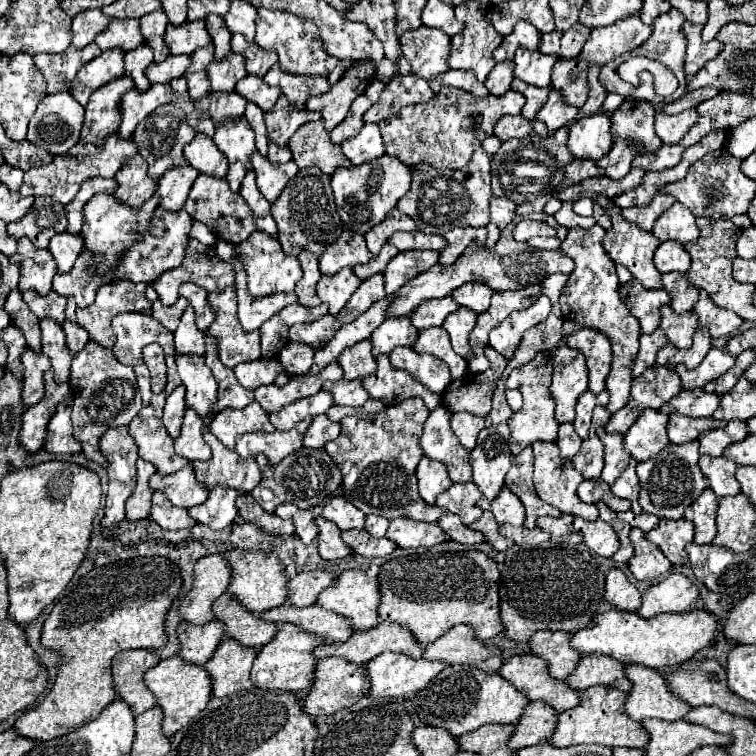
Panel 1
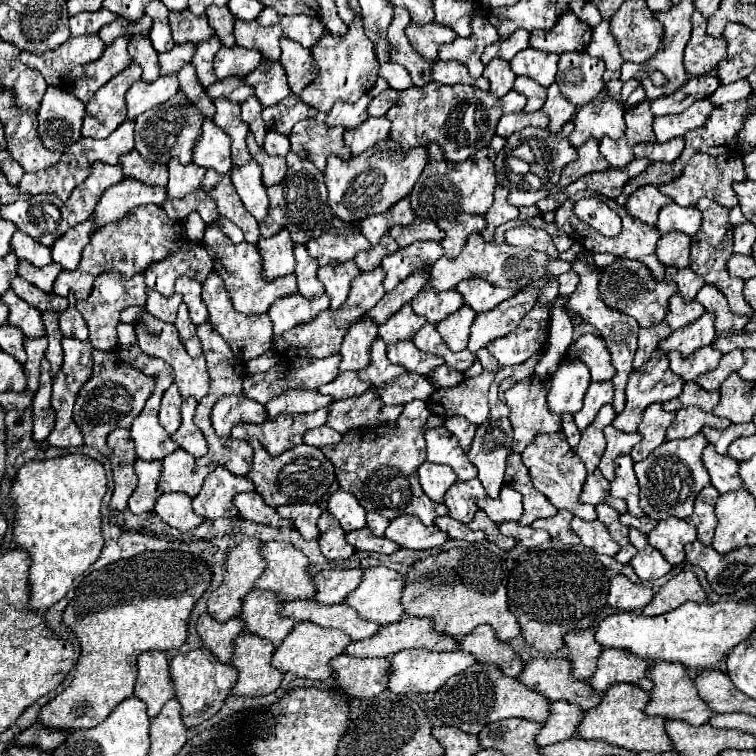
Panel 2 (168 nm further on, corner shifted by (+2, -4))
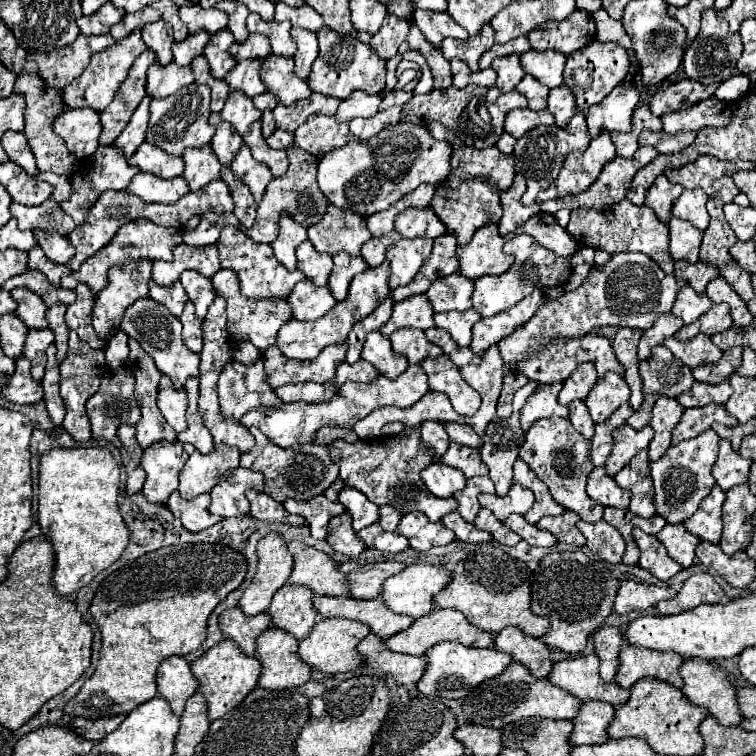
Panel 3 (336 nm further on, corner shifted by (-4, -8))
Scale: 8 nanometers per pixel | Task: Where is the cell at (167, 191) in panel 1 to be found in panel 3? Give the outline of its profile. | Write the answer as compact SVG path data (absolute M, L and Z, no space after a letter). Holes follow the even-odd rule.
M210 143L200 149L184 151L184 161L186 169L182 177L188 181L192 191L198 191L200 187L206 187L210 181L220 179L222 163L218 163L218 157L214 155L214 151L210 151Z

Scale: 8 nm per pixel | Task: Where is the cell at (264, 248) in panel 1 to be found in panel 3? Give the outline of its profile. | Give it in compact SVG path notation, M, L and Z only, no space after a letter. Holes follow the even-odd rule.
M282 215L280 219L280 235L270 243L274 249L276 259L288 269L294 271L296 269L296 247L306 241L306 227L302 227L302 223L294 221L292 215Z

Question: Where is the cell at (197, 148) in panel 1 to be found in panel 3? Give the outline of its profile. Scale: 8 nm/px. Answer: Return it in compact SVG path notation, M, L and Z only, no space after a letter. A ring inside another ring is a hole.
M218 113L210 115L210 125L216 127L216 133L214 133L210 145L212 145L214 153L216 153L216 157L220 159L220 163L224 167L228 167L230 161L234 159L236 151L244 145L244 141L238 135L238 131L234 131L234 127L230 127L230 123L222 121L222 117Z

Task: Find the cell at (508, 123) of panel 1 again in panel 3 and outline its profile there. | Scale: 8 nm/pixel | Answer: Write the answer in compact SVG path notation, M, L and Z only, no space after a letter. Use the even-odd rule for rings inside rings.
M514 109L506 115L506 123L504 123L504 131L510 133L512 137L520 139L526 131L538 127L538 125L552 125L554 117L550 115L548 109L542 111L532 111L532 109Z

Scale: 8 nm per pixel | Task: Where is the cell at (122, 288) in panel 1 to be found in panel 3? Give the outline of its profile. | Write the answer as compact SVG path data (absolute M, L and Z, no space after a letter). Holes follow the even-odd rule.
M138 259L138 263L126 263L122 267L110 269L110 283L106 289L102 289L96 295L96 305L94 305L94 315L92 315L92 325L102 341L110 341L120 331L120 319L122 319L124 309L132 305L136 299L148 295L150 273L152 273L150 259Z

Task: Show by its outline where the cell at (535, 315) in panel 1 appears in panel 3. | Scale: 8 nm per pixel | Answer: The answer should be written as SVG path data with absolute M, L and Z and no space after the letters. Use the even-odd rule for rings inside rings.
M618 253L610 255L610 261L604 265L592 265L588 277L582 281L582 285L574 291L564 293L562 297L554 301L546 301L530 321L526 321L522 327L518 327L514 333L510 333L506 339L500 341L500 353L508 365L524 361L528 355L528 349L540 349L542 343L546 343L550 337L580 337L586 335L598 327L604 325L616 325L616 327L634 327L634 329L648 329L652 327L654 319L662 313L670 313L672 305L676 301L676 295L680 287L686 281L678 279L676 275L666 275L660 271L660 267L642 253Z

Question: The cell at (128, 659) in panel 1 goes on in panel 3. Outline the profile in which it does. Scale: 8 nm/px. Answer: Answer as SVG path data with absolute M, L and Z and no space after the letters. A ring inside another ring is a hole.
M168 657L158 667L158 695L168 699L176 715L184 713L186 699L198 691L198 679L192 675L190 665L182 657Z

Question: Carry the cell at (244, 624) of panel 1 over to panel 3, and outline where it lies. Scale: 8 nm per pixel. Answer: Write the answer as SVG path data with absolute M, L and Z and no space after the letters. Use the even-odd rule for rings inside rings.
M284 585L274 593L268 607L274 627L292 633L296 639L310 635L312 627L320 621L318 611L312 607L314 593L302 585Z

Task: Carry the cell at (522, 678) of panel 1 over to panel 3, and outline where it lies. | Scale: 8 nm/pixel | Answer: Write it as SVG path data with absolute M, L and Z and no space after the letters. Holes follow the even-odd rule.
M596 653L558 661L548 677L550 683L562 687L564 691L576 695L582 701L600 699L610 705L620 705L630 699L630 691L618 687L618 683L606 683L598 671L600 659Z

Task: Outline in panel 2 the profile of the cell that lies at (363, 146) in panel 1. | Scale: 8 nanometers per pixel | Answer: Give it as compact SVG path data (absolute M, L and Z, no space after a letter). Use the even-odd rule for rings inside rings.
M368 117L358 129L354 131L344 131L344 143L350 147L352 157L358 157L366 149L374 147L374 143L380 143L388 139L390 133L390 123L386 117Z

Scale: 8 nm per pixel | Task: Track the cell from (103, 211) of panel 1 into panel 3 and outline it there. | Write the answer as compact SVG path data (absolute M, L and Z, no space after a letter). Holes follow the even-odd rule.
M138 173L126 189L132 195L146 199L148 203L174 203L176 199L190 193L186 179L158 179L158 175Z

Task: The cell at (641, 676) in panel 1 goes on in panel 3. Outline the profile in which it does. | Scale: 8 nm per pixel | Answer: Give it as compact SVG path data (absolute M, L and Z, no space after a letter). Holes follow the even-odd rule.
M686 659L686 663L682 665L680 671L682 679L684 679L684 687L682 693L698 707L706 707L710 711L710 715L714 715L720 725L740 725L740 721L744 719L736 701L736 689L734 689L734 681L730 679L730 675L718 665L718 663L710 663L704 659Z

